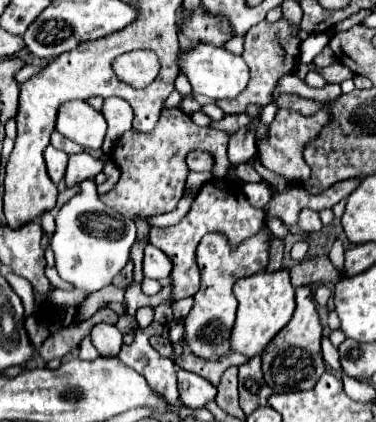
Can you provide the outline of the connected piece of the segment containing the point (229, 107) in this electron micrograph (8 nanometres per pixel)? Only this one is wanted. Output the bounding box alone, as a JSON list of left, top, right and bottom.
[217,20,299,114]

